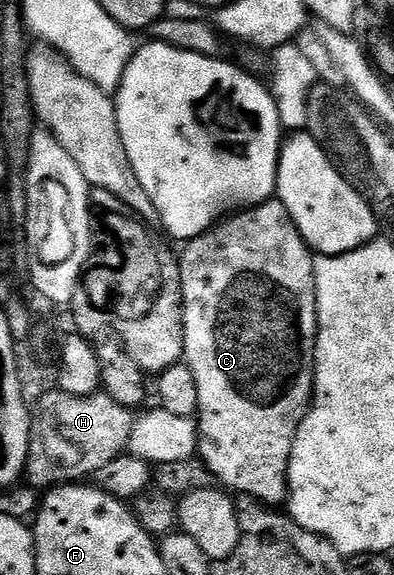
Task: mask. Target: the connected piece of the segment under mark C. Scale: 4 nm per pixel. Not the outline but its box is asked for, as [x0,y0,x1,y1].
[179,200,317,508]

